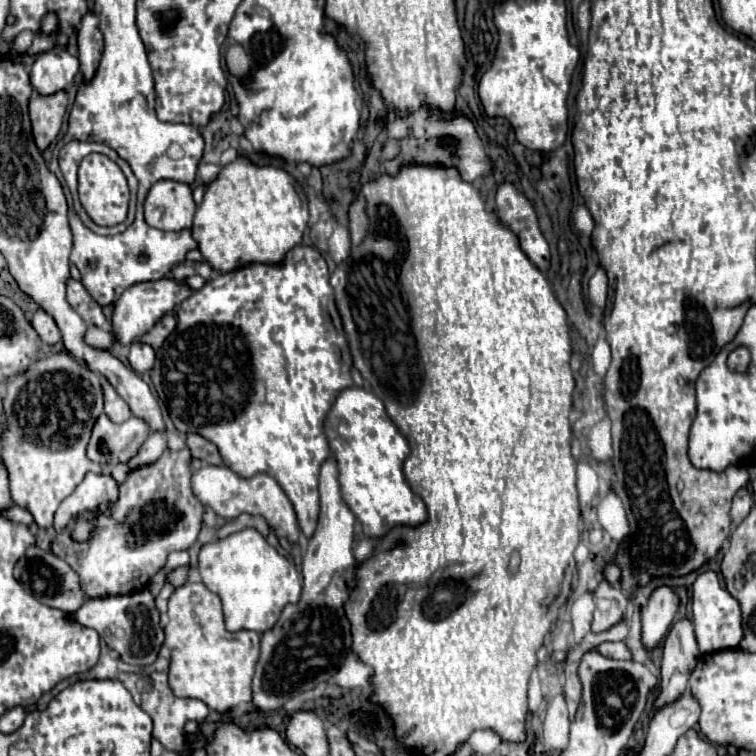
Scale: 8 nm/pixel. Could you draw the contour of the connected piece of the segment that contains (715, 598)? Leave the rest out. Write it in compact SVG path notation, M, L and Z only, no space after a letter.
M713 570L699 574L693 584L693 624L695 624L695 636L699 642L701 654L727 650L727 648L739 648L743 640L739 600L729 594L719 574Z

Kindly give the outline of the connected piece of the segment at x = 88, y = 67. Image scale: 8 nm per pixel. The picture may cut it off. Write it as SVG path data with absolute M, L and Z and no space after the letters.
M87 12L79 28L79 62L85 80L91 80L103 54L103 34L99 30L99 18L95 12Z

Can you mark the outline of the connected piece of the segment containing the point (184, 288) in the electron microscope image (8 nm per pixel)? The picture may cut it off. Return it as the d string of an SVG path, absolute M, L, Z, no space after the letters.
M161 278L157 282L141 282L141 284L133 284L129 286L121 298L115 304L115 312L113 312L113 332L117 336L117 342L121 344L129 344L137 338L141 338L143 334L147 334L165 314L169 314L175 306L179 306L185 298L189 298L193 294L193 290L183 282L183 280L175 280L175 278Z

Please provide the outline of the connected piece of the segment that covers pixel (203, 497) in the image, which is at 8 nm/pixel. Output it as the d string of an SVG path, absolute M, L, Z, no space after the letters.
M225 464L221 466L203 466L193 474L193 492L195 496L203 502L203 506L209 506L215 510L217 516L233 520L241 514L251 514L251 516L263 516L277 536L287 538L291 544L297 544L299 540L299 524L297 516L293 510L293 504L289 502L287 494L283 488L267 474L257 474L253 478L239 478L231 468Z

